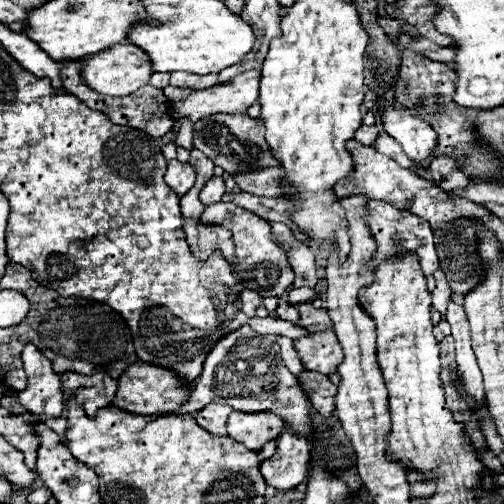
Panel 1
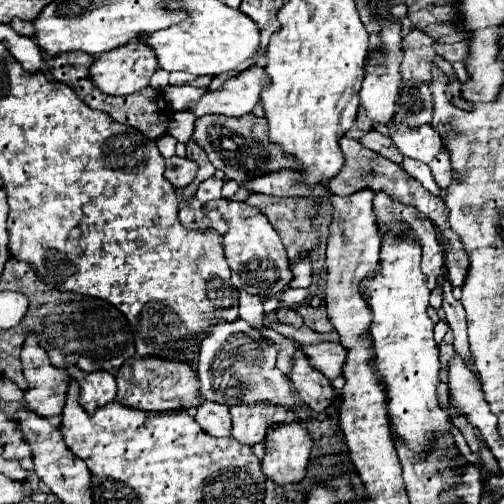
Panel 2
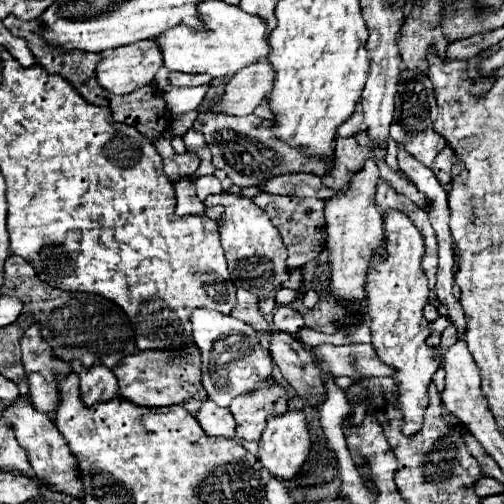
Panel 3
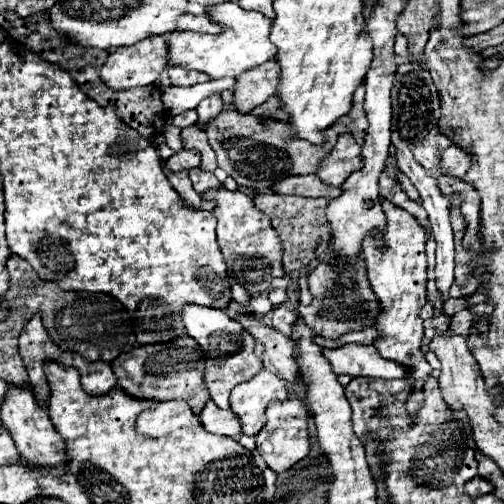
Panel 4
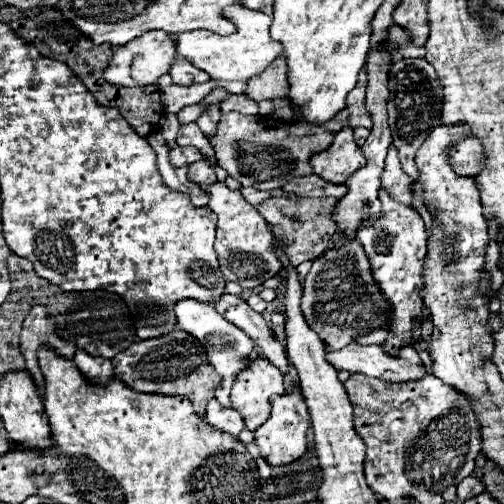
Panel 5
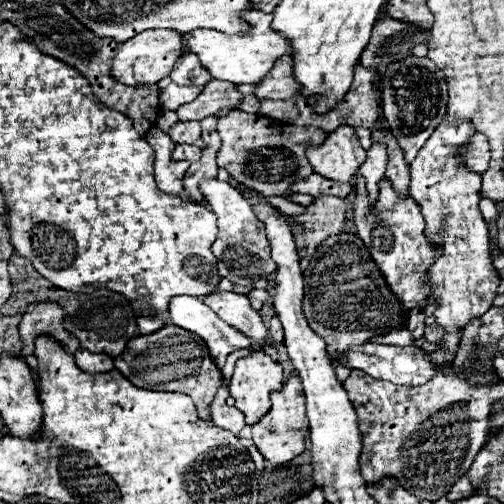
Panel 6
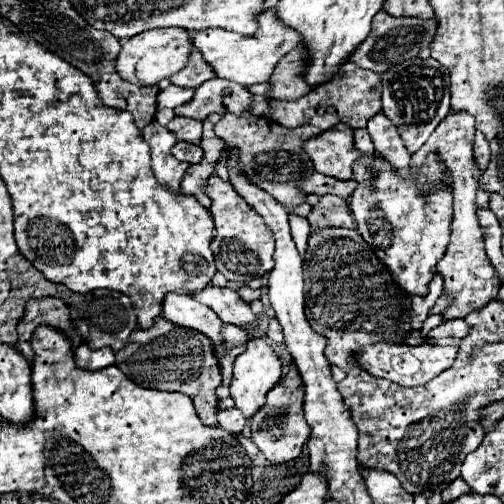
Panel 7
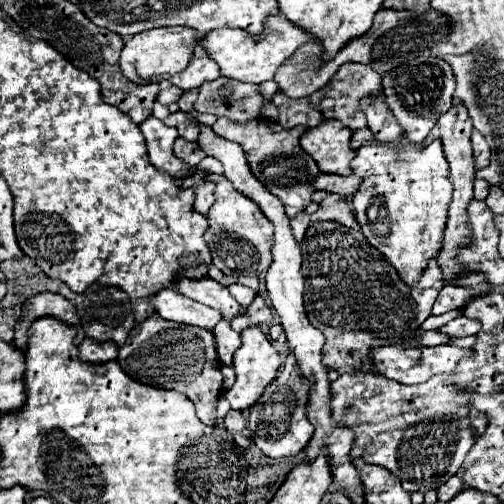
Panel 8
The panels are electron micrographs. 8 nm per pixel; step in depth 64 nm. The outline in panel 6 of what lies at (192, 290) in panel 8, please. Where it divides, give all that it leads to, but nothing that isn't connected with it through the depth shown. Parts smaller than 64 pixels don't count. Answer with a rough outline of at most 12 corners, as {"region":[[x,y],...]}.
{"region":[[212,292],[202,298],[224,322],[278,360],[262,316],[248,296]]}

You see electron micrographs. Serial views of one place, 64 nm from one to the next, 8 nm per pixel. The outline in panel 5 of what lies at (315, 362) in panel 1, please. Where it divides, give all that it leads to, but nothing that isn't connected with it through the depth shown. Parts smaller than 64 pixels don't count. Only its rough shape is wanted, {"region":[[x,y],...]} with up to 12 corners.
{"region":[[352,342],[326,352],[336,370],[386,382],[428,374],[410,346],[388,356],[380,346]]}

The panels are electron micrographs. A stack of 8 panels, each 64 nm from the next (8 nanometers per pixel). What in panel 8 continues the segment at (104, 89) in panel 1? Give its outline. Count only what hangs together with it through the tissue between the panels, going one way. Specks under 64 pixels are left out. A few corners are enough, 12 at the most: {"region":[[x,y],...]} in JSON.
{"region":[[192,28],[130,36],[122,74],[162,82],[182,72],[198,44]]}

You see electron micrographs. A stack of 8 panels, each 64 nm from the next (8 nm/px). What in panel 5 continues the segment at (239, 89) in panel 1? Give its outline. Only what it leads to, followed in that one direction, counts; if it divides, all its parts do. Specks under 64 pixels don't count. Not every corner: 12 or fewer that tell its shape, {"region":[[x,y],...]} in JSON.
{"region":[[276,58],[246,82],[254,102],[286,96],[286,60]]}

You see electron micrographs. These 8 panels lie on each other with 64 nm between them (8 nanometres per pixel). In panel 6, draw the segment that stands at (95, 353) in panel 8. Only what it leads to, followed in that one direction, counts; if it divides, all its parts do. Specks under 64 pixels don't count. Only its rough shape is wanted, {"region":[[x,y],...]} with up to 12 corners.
{"region":[[84,348],[74,354],[82,372],[98,374],[114,368],[108,354]]}

